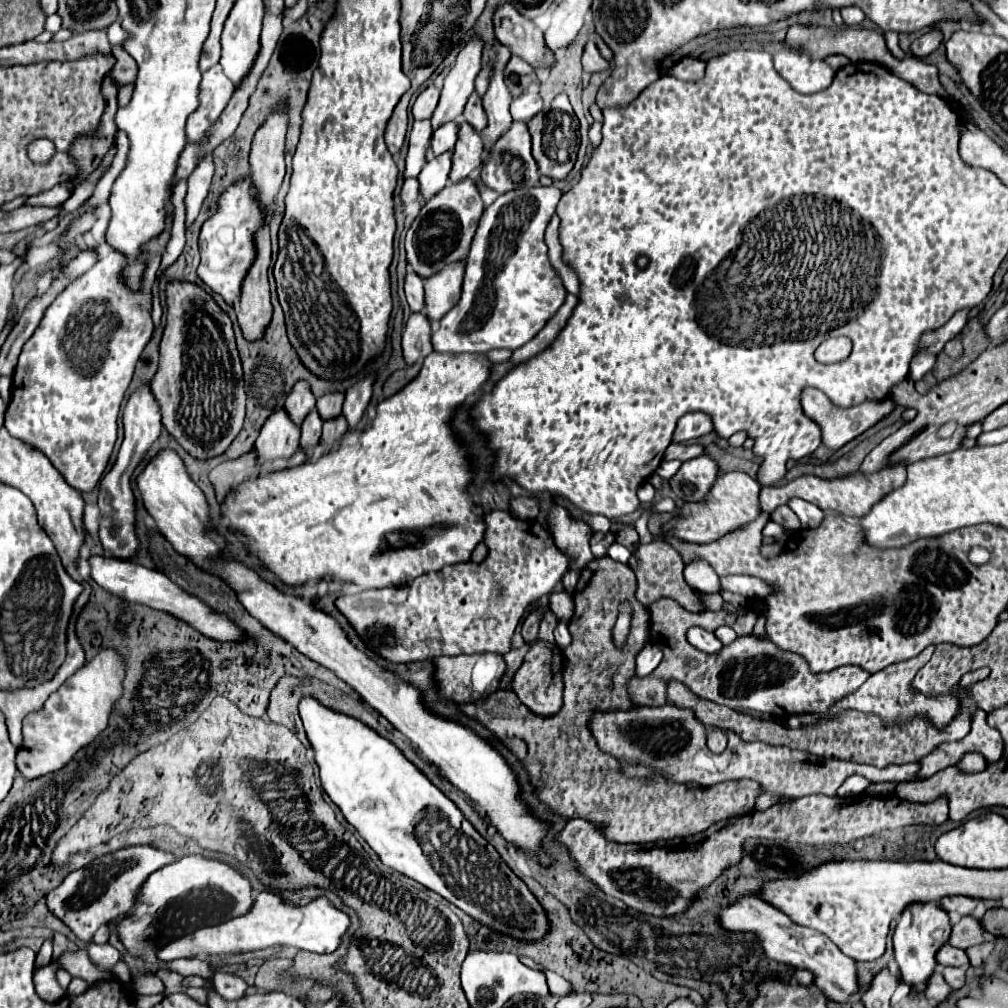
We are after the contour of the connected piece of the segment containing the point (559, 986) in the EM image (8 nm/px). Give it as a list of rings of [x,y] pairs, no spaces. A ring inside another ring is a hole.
[[[544,970],[544,974],[546,974],[546,978],[548,978],[548,988],[550,988],[550,992],[554,994],[554,996],[570,996],[574,990],[570,988],[570,982],[568,980],[564,980],[562,976],[558,976],[558,974],[554,974],[554,972],[548,972],[548,970]]]

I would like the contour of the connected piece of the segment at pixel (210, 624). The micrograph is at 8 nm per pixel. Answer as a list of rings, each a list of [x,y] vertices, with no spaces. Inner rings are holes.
[[[90,556],[88,562],[90,562],[92,580],[100,588],[104,588],[106,592],[114,594],[120,600],[144,604],[144,606],[150,606],[150,608],[156,608],[156,610],[162,610],[162,612],[170,612],[176,618],[180,618],[180,620],[188,622],[190,626],[194,626],[204,636],[214,638],[214,640],[224,642],[224,640],[244,640],[246,638],[246,634],[236,624],[232,624],[226,616],[212,612],[198,598],[186,594],[182,588],[178,588],[174,582],[170,582],[164,574],[160,574],[156,570],[144,568],[144,566],[140,566],[132,560],[122,560],[122,558],[114,558],[114,556]]]

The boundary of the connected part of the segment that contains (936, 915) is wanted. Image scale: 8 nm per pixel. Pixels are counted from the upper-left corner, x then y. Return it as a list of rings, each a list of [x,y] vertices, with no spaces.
[[[908,904],[902,910],[902,916],[898,918],[896,930],[894,930],[894,958],[900,966],[900,976],[906,984],[924,984],[928,976],[938,966],[934,960],[934,954],[942,944],[948,942],[950,936],[950,920],[946,910],[942,910],[940,904]]]

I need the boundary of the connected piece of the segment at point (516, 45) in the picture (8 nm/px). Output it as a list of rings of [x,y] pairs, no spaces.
[[[508,2],[496,8],[494,14],[494,32],[498,40],[510,46],[512,54],[520,56],[536,70],[550,70],[556,64],[556,54],[546,48],[542,30],[532,22],[520,16]]]

